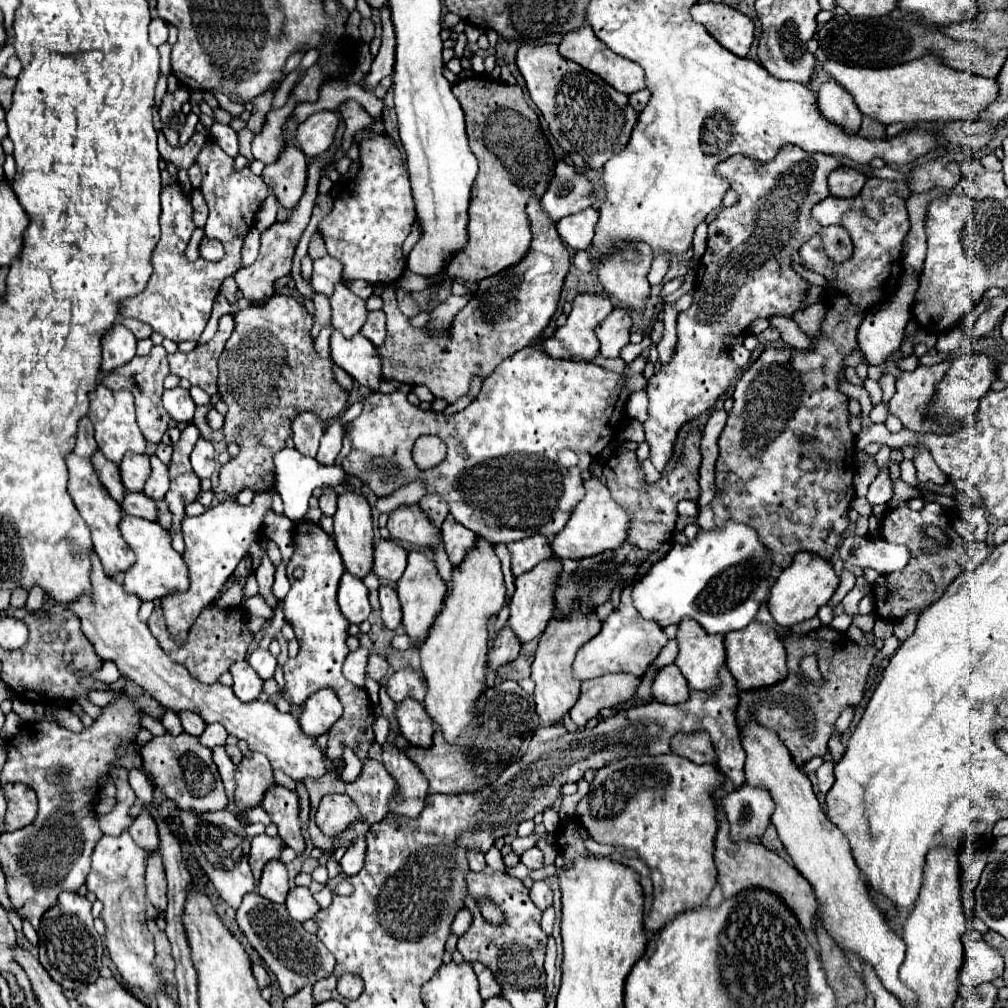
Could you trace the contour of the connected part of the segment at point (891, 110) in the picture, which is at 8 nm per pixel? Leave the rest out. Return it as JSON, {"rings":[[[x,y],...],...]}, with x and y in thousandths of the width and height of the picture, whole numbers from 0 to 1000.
{"rings":[[[925,54],[885,67],[845,67],[821,60],[817,62],[817,69],[847,95],[855,113],[865,115],[879,125],[885,121],[909,123],[931,119],[970,119],[972,111],[976,111],[990,97],[988,77],[946,69]]]}

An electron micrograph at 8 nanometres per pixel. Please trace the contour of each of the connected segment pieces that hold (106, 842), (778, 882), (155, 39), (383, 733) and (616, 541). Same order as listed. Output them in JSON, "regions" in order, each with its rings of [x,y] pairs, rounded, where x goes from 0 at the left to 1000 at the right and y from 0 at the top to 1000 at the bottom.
{"regions":[[[[127,825],[119,829],[101,829],[91,847],[91,863],[87,867],[85,879],[95,891],[103,897],[101,913],[105,917],[105,938],[109,942],[109,950],[121,966],[123,974],[129,982],[143,982],[155,986],[155,982],[163,976],[157,964],[151,958],[153,952],[153,933],[145,921],[145,879],[143,879],[143,863],[145,863],[145,845],[133,837]]],[[[716,813],[710,827],[708,853],[712,859],[712,877],[716,879],[718,891],[726,891],[728,887],[742,881],[764,883],[766,887],[772,887],[772,891],[776,891],[776,895],[780,895],[788,903],[788,909],[792,911],[792,915],[796,915],[796,923],[800,923],[800,927],[806,925],[810,903],[812,903],[808,885],[804,883],[800,871],[796,871],[796,867],[792,867],[792,863],[786,861],[770,845],[758,841],[754,835],[726,835],[722,831],[722,817],[720,813]]],[[[153,18],[149,22],[149,42],[153,46],[159,46],[167,40],[167,24],[161,18]]],[[[375,710],[373,716],[371,716],[371,730],[373,730],[373,736],[375,736],[375,738],[383,736],[383,732],[385,732],[385,722],[387,722],[385,714],[379,712],[379,710]]],[[[587,472],[585,476],[579,478],[579,484],[581,484],[581,492],[569,504],[567,514],[563,516],[560,526],[554,528],[554,532],[548,534],[548,546],[554,554],[573,556],[573,554],[589,552],[589,550],[595,550],[599,546],[611,546],[621,536],[623,520],[625,520],[623,508],[609,498],[601,480]]]]}

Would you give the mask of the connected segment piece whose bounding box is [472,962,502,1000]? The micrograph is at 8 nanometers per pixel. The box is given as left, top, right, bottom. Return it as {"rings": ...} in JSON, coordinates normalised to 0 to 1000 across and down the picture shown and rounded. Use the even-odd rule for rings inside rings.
{"rings":[[[470,954],[468,956],[472,968],[474,968],[474,974],[476,974],[476,988],[478,992],[484,992],[484,990],[490,990],[490,988],[496,988],[496,978],[494,978],[494,972],[490,970],[490,966],[476,954]]]}

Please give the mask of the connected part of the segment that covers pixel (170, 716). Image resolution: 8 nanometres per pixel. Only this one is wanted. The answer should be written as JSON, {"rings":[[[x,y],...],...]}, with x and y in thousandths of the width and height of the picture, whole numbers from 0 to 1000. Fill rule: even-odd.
{"rings":[[[165,704],[160,712],[160,717],[164,721],[165,725],[173,730],[176,730],[182,726],[180,714],[175,706]]]}

